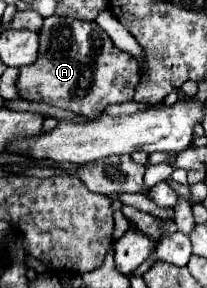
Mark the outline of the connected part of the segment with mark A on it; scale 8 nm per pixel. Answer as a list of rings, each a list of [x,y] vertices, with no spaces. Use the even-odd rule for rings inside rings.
[[[64,16],[44,18],[40,30],[40,54],[32,66],[20,68],[18,90],[24,100],[46,102],[74,114],[98,118],[114,102],[132,100],[134,86],[140,82],[138,60],[114,46],[96,22]]]

